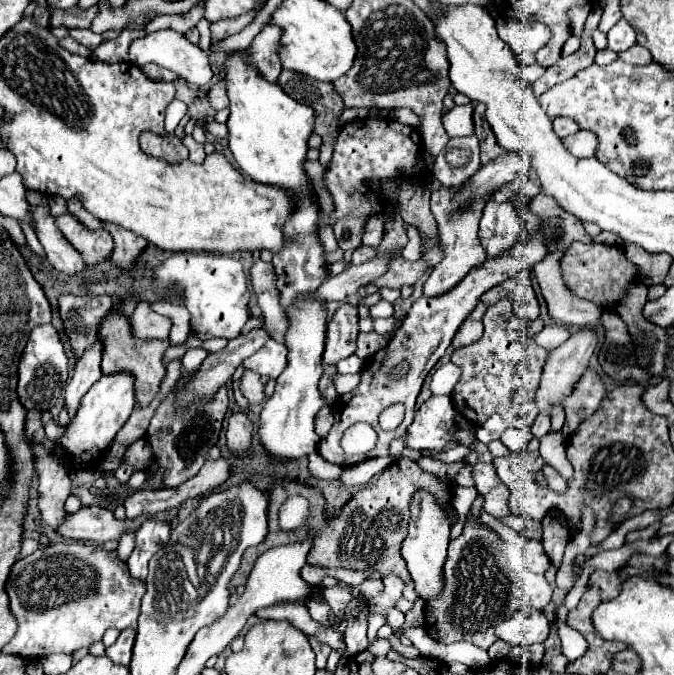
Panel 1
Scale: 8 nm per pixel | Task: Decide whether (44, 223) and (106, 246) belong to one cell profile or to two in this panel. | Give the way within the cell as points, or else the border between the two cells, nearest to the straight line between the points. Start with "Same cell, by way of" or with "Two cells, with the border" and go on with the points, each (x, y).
Two cells, with the border (55, 218), (55, 223), (65, 236), (65, 239), (74, 247), (74, 250), (78, 251), (78, 254), (81, 254), (86, 264)

